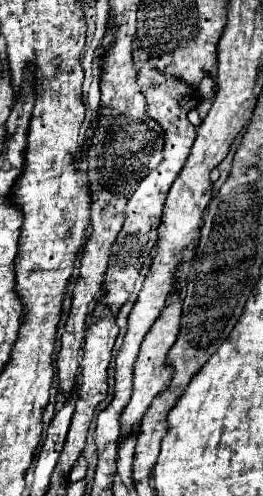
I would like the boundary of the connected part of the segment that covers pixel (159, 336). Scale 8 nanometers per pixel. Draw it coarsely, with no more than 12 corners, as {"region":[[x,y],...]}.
{"region":[[178,293],[168,297],[134,365],[122,435],[170,383],[166,353],[178,337]]}

